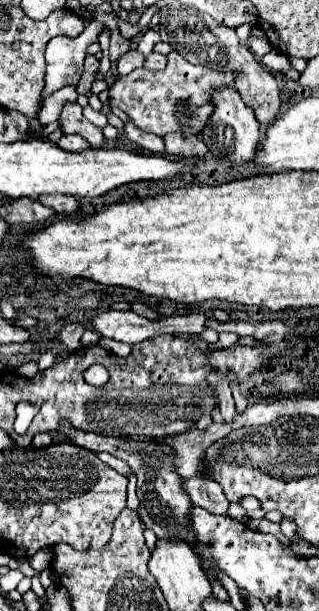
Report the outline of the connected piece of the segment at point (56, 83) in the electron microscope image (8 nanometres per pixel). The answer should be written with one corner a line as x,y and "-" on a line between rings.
96,19
86,23
86,29
78,37
68,35
56,35
46,45
46,89
44,97
52,95
54,91
76,85
82,71
84,71
84,57
92,43
98,41
100,31
104,25

